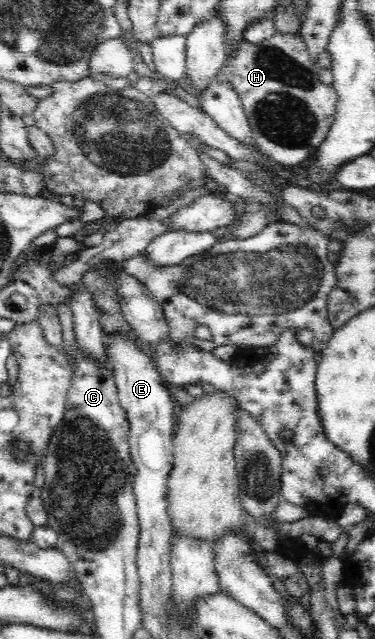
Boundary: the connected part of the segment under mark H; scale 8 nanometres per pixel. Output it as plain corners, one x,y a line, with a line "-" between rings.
275,32
258,43
237,39
230,43
224,63
212,80
219,85
230,83
242,102
259,149
274,163
289,168
322,145
335,120
338,93
332,85
320,82
318,71
318,65
310,62
303,38

